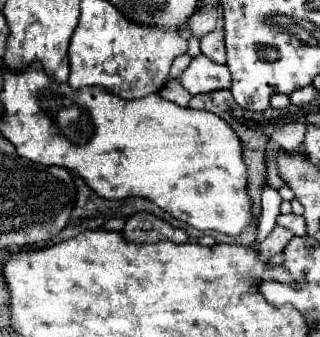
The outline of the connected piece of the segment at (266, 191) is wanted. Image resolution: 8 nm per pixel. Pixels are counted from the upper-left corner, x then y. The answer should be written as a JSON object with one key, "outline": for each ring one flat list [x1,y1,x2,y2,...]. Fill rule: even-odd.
{"outline":[[264,184,262,186,262,214,260,214,260,222,258,222,256,242,252,244,252,248,256,248,274,230,276,220,280,216,280,204,282,204,282,198,280,198,278,190]]}

